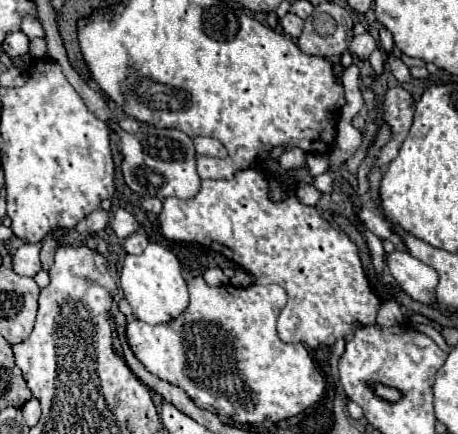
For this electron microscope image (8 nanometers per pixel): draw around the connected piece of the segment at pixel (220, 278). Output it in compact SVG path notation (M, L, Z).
M220 267L208 269L208 271L204 273L204 279L206 279L208 285L214 285L214 287L218 287L218 285L228 285L228 277L224 275L224 271L222 271Z

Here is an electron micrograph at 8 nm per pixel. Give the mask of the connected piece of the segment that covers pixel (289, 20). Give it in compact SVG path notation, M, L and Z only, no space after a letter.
M286 13L286 17L280 19L280 25L282 25L282 29L284 29L286 35L290 35L292 39L296 39L296 37L300 37L300 33L302 33L304 21L302 21L298 15L294 15L294 13Z

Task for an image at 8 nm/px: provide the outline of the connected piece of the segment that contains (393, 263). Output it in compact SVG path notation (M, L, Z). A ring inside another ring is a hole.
M400 251L388 255L388 267L394 279L404 289L404 293L408 293L414 301L420 301L424 305L436 305L436 287L438 287L436 269L418 261L410 253Z

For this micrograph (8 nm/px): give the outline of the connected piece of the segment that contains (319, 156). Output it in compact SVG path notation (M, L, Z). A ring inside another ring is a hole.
M310 153L306 157L306 163L308 163L308 171L312 177L328 171L328 155L326 153Z

